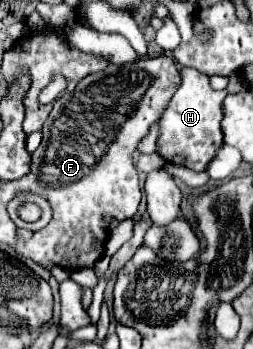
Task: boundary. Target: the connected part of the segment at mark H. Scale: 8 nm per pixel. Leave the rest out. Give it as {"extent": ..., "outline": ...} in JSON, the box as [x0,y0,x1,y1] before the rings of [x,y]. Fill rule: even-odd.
{"extent":[155,68,227,172],"outline":[[[181,68],[181,86],[175,90],[169,100],[165,112],[161,114],[159,140],[155,152],[167,162],[187,166],[195,172],[203,172],[209,162],[215,158],[219,148],[223,146],[221,134],[221,106],[227,96],[227,90],[213,90],[209,84],[209,76],[195,68]]]}

